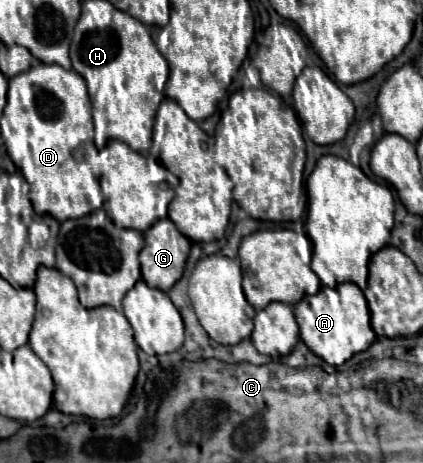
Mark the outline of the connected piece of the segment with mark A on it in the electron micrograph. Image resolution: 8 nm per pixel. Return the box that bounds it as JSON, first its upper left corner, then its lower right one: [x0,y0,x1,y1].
[294,282,376,366]

